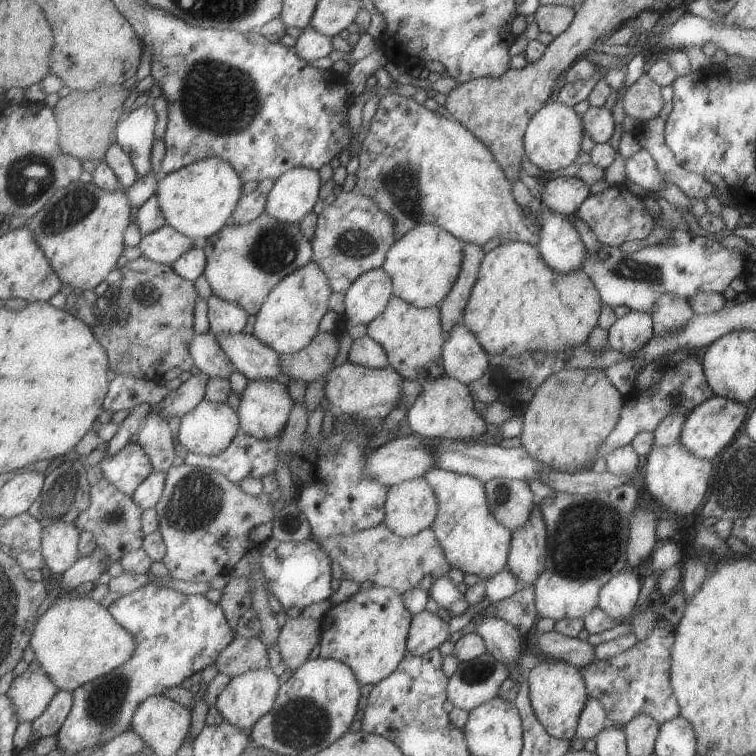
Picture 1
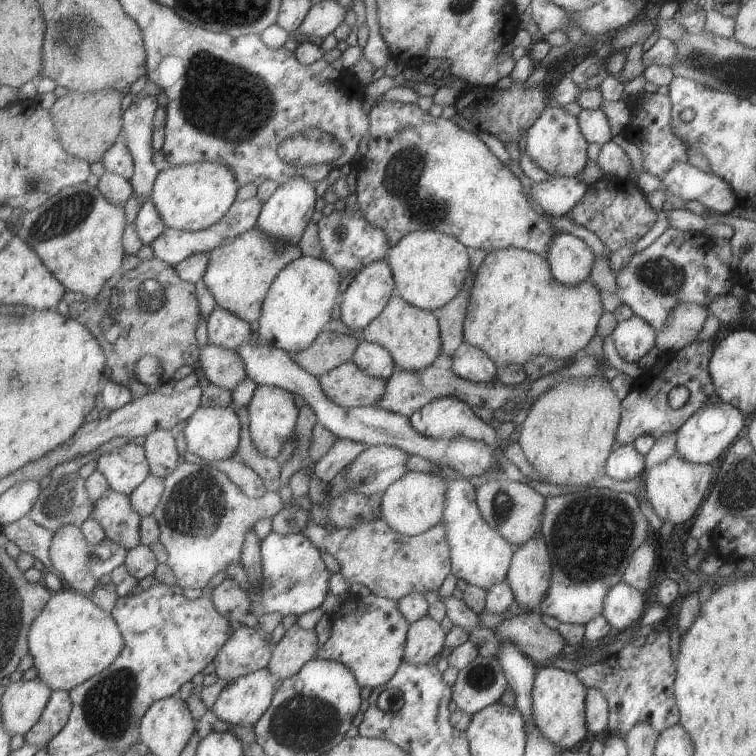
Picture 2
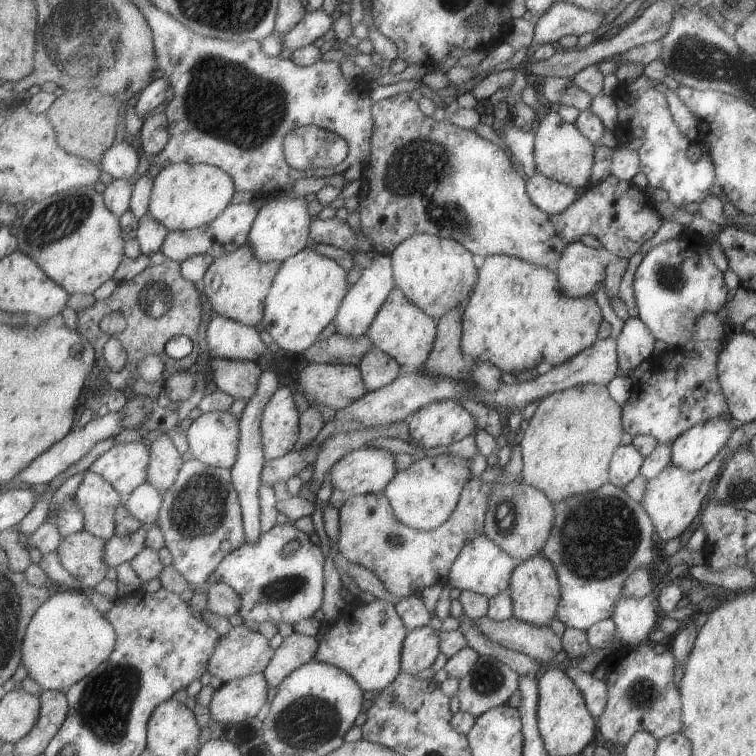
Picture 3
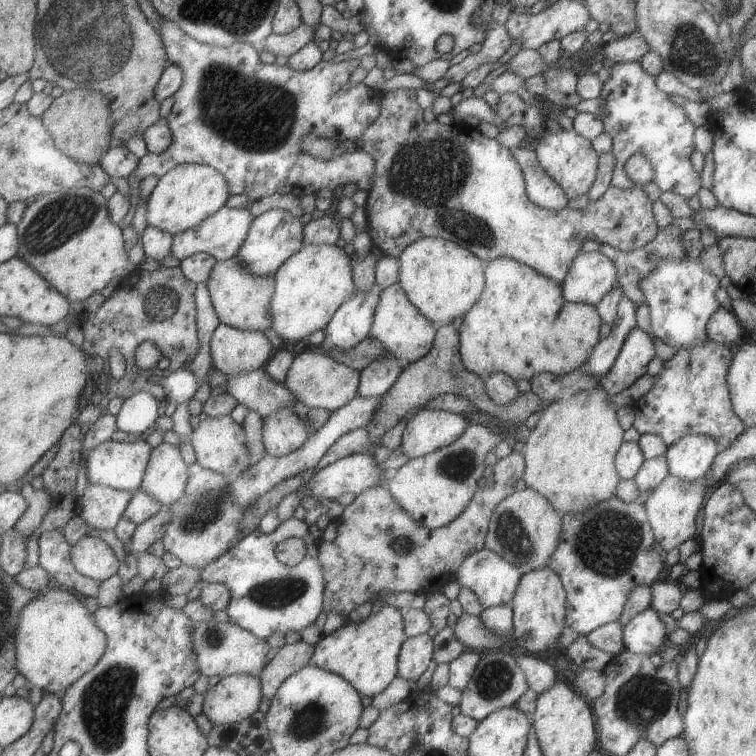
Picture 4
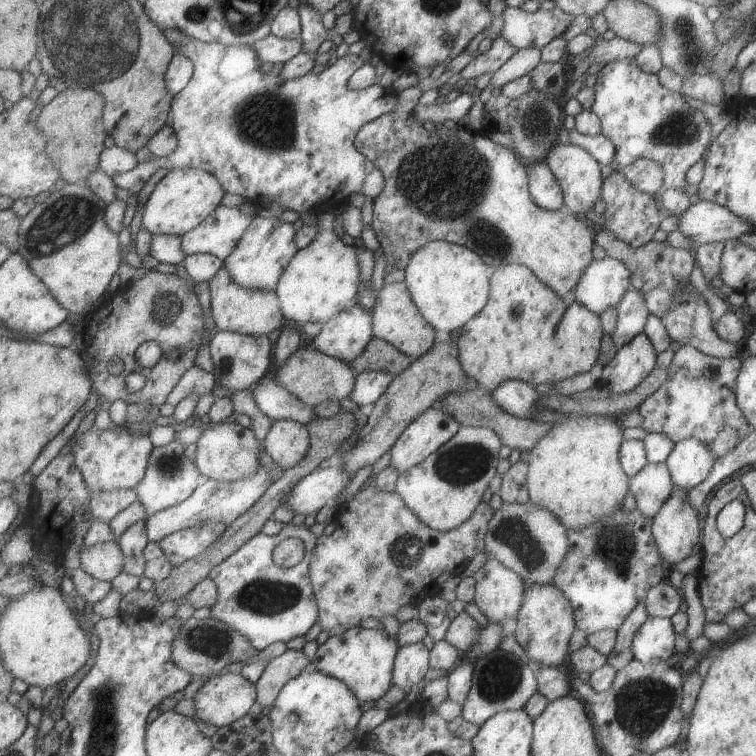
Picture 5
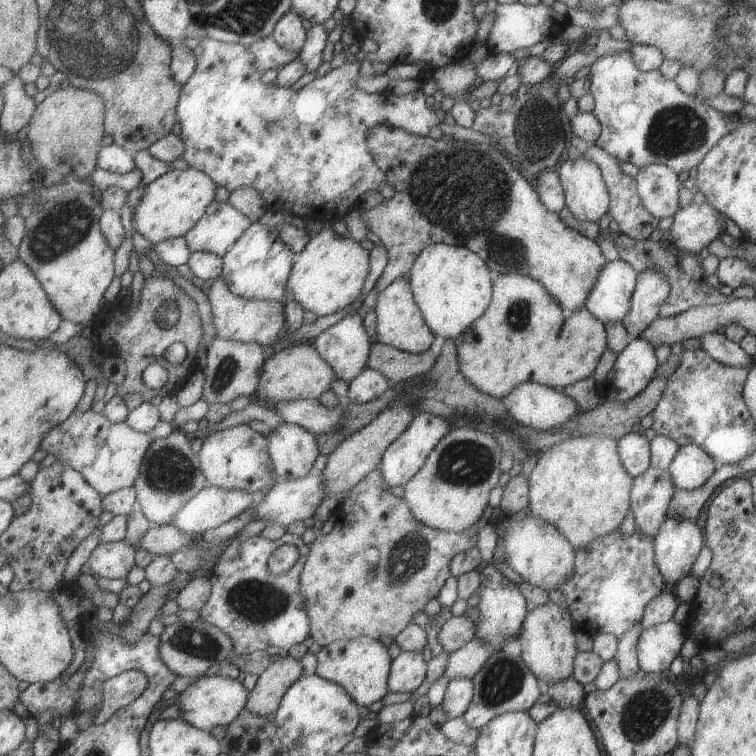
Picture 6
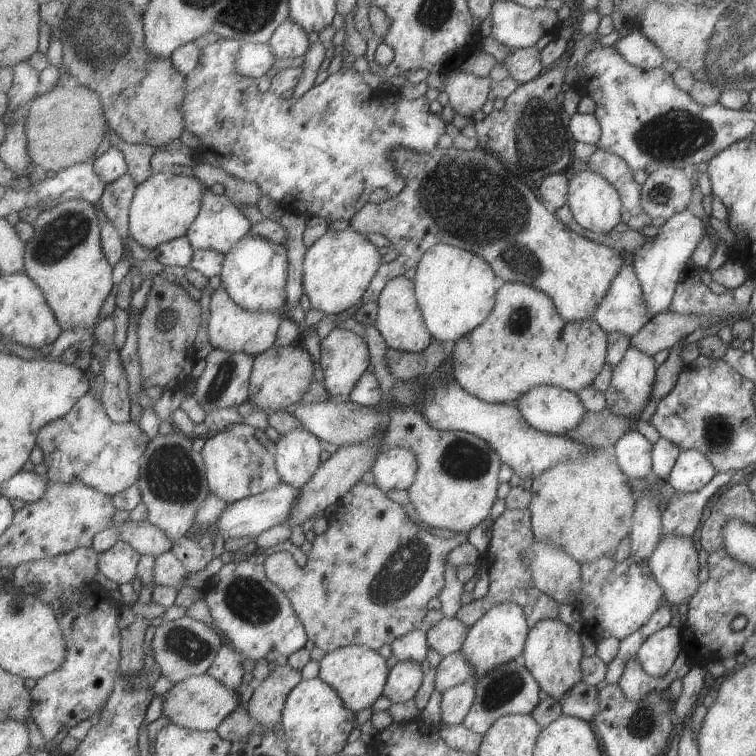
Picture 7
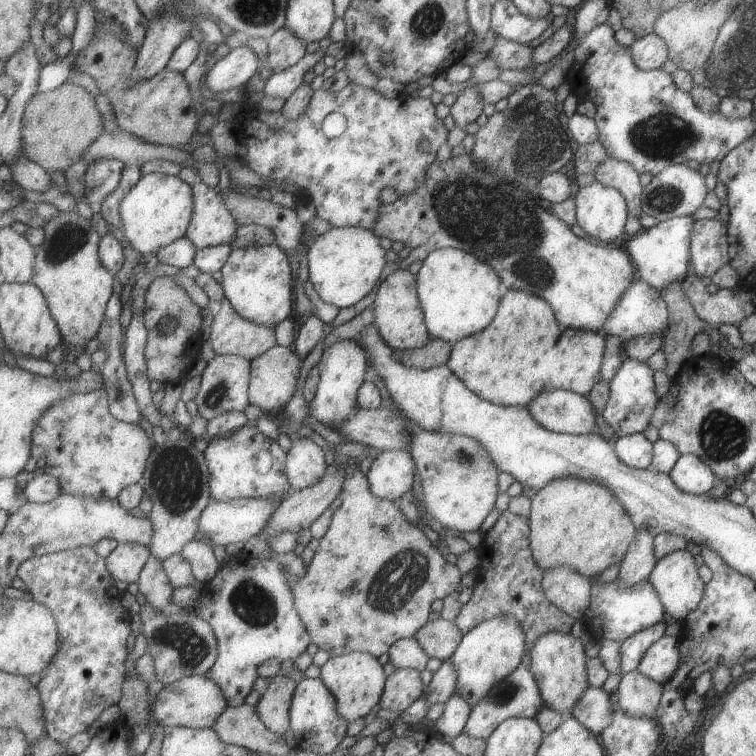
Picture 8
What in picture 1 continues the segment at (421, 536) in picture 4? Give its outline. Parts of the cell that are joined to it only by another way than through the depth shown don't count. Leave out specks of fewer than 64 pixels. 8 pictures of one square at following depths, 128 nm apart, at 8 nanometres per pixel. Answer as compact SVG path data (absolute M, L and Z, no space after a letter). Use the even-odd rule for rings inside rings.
M380 523L350 536L317 539L317 542L339 563L344 570L345 579L359 584L369 580L374 587L391 587L401 596L408 589L416 587L428 592L431 582L437 576L448 575L451 570L429 527L414 537L399 537Z

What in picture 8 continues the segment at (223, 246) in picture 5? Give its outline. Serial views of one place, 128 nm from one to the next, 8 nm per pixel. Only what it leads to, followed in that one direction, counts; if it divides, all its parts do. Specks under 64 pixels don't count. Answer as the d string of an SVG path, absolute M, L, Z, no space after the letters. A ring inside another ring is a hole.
M185 167L180 177L191 185L195 199L193 220L186 236L198 249L233 244L240 224L233 212L223 204L225 200L221 198L219 188L207 186L197 168Z

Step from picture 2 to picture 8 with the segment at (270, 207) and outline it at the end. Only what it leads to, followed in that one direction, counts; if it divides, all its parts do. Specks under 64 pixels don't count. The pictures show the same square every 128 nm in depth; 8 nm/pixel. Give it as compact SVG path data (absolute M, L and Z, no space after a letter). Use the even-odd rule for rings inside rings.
M278 244L253 246L253 248L233 249L230 259L222 268L222 285L229 302L233 304L239 316L250 320L259 326L272 326L277 328L287 318L296 318L295 293L293 288L293 270L287 253Z

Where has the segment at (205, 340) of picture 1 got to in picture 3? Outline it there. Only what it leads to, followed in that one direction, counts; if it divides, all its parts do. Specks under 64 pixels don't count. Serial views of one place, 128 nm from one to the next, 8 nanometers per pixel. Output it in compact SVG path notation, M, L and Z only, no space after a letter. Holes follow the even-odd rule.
M211 358L212 380L221 391L237 400L251 402L257 394L263 368L258 362Z

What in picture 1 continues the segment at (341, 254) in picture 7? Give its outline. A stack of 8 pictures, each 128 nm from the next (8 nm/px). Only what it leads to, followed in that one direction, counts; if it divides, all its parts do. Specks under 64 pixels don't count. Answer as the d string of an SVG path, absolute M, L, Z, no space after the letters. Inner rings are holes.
M311 262L297 273L285 278L271 292L271 295L263 304L263 309L255 317L253 335L259 338L259 341L263 342L267 347L275 350L279 355L284 353L299 353L301 350L307 348L307 346L310 346L310 343L314 342L314 339L318 336L319 332L317 332L317 328L319 328L319 322L321 322L321 318L329 311L327 304L329 304L331 292L332 289L327 276L317 264Z

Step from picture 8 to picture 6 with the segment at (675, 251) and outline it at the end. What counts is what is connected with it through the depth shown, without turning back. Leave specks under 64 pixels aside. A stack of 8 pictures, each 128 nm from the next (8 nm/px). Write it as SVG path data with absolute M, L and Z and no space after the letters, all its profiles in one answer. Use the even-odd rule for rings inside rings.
M707 202L681 207L672 216L673 221L668 229L671 248L679 250L681 254L687 252L697 256L701 248L724 232L723 216ZM645 268L636 273L635 288L629 298L629 310L620 322L633 338L639 337L658 317L659 306L667 300L669 291L669 280L663 272Z

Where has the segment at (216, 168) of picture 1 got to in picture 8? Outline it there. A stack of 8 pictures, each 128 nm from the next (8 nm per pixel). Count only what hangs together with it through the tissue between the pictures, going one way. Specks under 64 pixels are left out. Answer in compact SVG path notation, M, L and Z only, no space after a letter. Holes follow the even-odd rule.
M163 173L144 175L121 204L123 232L131 242L131 247L143 257L151 254L157 256L160 248L186 236L193 220L194 208L193 188L183 178Z

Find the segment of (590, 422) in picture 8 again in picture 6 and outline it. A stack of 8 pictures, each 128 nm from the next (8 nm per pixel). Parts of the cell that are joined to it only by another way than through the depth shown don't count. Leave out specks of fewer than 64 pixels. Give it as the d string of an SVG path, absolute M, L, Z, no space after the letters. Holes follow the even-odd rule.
M539 383L517 384L505 398L507 412L517 423L533 430L549 430L575 416L577 405L563 390Z

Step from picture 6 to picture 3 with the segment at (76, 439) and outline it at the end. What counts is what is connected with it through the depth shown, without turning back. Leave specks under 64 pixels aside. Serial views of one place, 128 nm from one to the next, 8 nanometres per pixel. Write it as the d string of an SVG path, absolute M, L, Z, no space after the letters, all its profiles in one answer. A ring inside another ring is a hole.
M142 440L121 443L103 453L89 469L101 474L121 494L128 497L136 488L147 483L151 449Z

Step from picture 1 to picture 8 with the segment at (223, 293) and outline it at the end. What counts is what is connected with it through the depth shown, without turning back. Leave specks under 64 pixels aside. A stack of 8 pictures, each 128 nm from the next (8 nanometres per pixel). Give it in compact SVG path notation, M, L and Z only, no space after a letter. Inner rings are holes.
M229 299L220 302L220 311L214 316L209 343L216 355L239 355L249 360L255 360L278 344L276 328L272 326L259 326L255 322L245 320L239 316L237 310Z

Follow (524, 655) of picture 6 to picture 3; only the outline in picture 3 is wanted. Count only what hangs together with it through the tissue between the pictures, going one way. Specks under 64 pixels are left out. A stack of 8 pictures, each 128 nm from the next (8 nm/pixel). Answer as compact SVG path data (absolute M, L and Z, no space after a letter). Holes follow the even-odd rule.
M541 553L529 556L527 560L518 562L511 572L508 592L512 600L512 615L519 622L533 624L537 628L547 628L555 610L559 606L559 584L553 565Z

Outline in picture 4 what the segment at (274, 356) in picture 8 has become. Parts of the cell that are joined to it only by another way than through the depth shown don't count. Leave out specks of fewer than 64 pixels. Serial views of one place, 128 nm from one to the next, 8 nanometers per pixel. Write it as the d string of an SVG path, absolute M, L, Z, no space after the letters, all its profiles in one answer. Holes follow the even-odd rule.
M321 348L314 352L306 349L296 354L285 384L297 400L306 404L310 409L321 407L335 412L347 406L347 403L359 395L361 376L362 374L358 370L335 360Z

